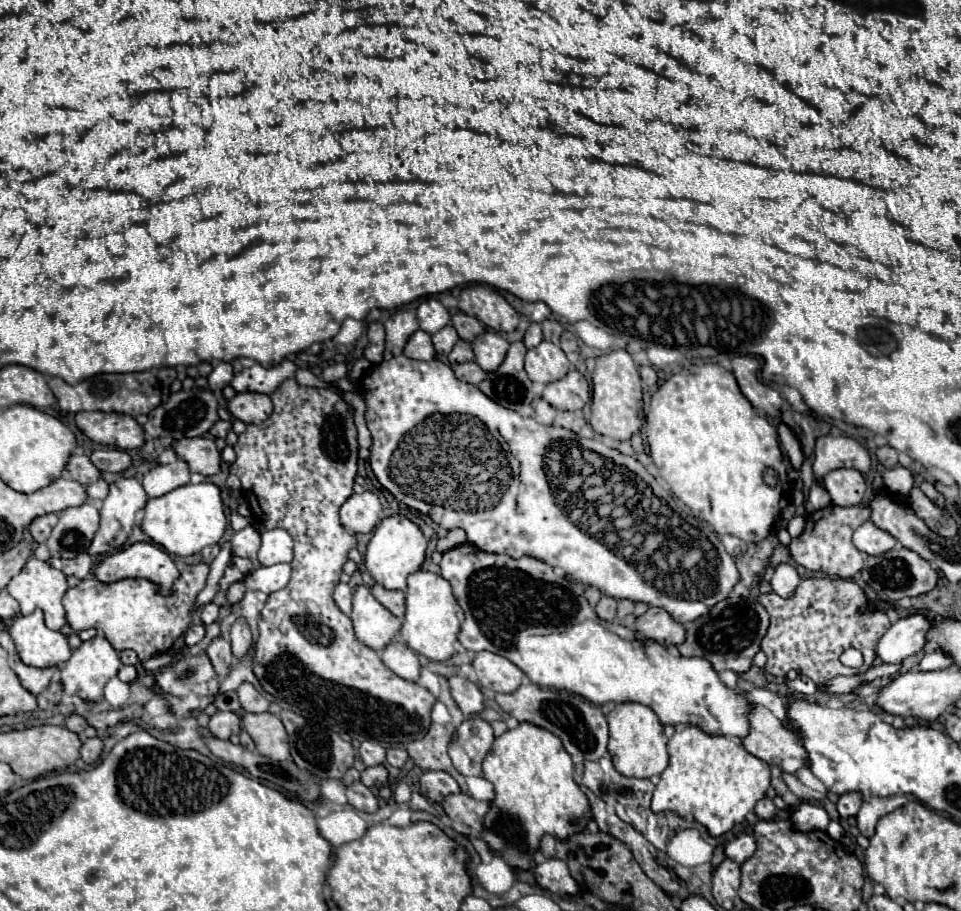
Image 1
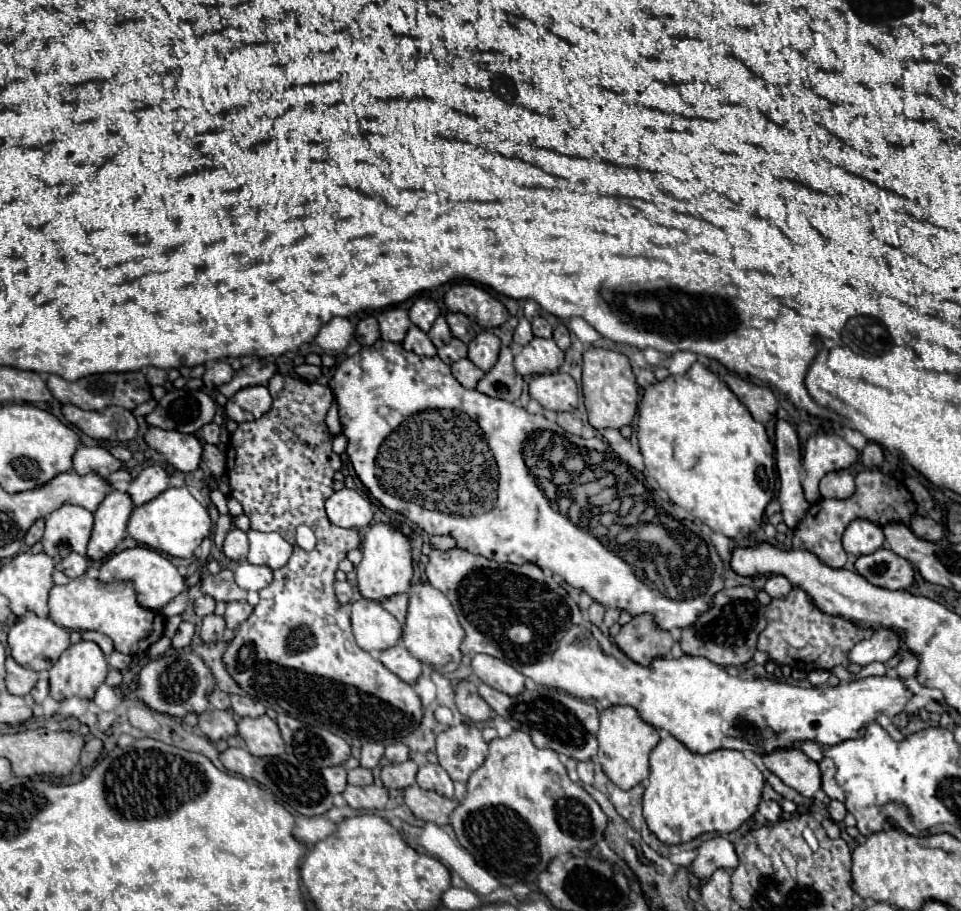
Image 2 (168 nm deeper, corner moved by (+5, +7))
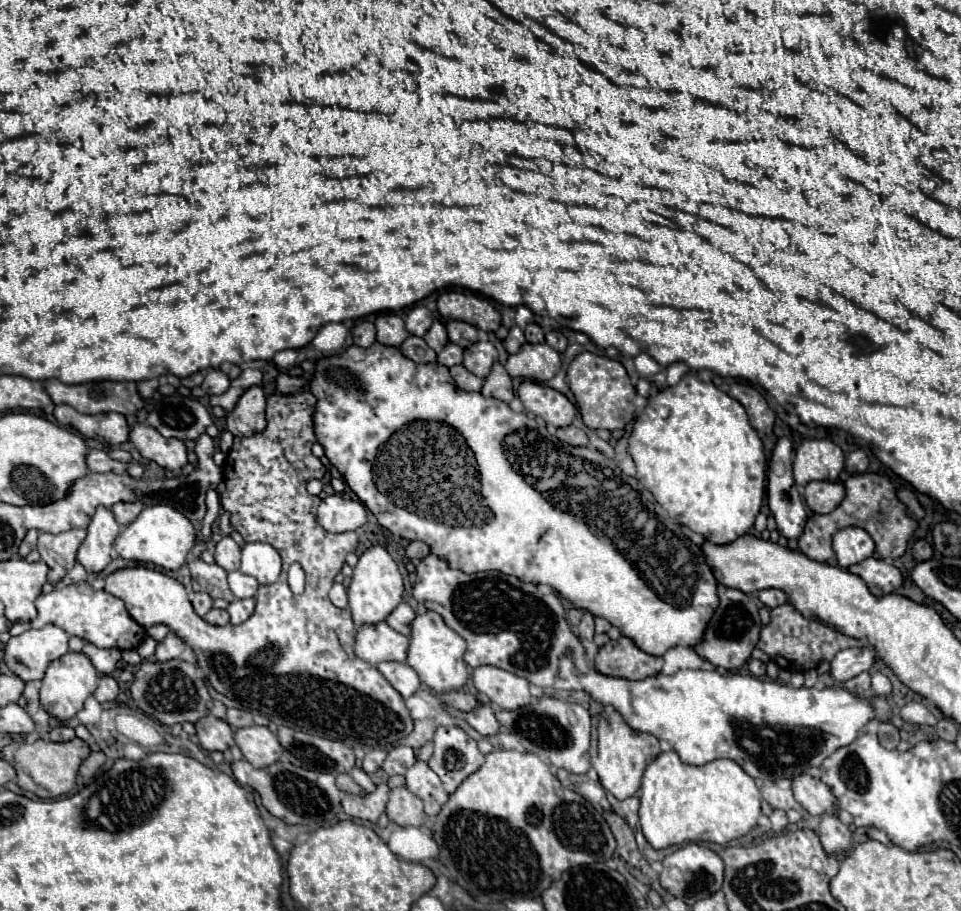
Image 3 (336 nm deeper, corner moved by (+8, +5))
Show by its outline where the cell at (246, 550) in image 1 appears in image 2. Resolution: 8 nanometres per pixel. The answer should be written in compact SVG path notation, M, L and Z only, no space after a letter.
M231 529L225 537L225 545L223 545L223 553L233 559L233 561L243 561L249 553L249 539L247 533L241 529Z

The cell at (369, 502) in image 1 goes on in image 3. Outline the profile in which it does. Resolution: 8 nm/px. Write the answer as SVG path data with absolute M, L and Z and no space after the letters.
M340 495L326 497L318 507L318 523L328 533L356 531L366 521L366 507L360 501L346 501Z

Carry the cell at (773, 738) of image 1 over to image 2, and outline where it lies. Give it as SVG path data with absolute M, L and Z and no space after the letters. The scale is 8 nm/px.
M775 749L773 753L761 755L761 761L785 785L797 789L805 797L813 797L815 791L821 789L819 767L801 749Z

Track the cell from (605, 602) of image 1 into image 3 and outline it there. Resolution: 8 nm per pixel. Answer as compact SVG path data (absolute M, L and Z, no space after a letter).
M584 613L582 621L578 625L578 637L592 641L592 637L594 637L594 617L590 613Z

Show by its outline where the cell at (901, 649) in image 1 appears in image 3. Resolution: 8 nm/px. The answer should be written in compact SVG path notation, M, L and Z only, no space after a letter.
M864 647L864 649L844 649L834 659L830 661L830 677L834 681L848 681L854 679L856 675L868 671L874 663L874 649Z

